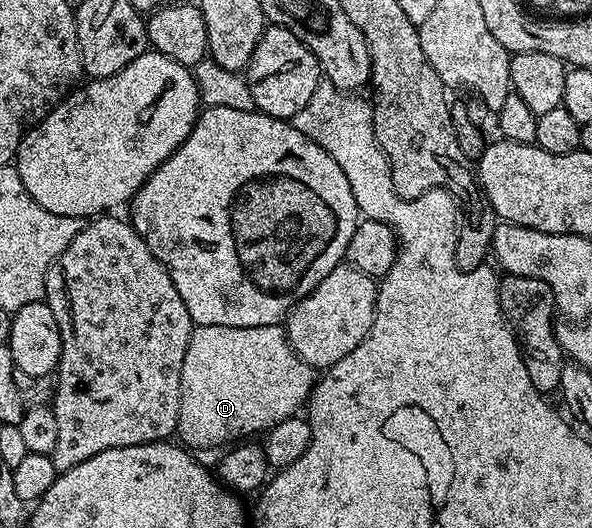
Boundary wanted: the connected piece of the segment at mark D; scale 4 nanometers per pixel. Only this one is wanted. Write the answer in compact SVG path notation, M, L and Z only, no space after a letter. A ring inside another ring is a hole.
M282 326L274 327L195 327L189 337L189 349L185 349L185 361L181 365L181 409L179 410L179 426L177 428L177 439L182 446L188 449L195 447L219 447L234 444L236 441L255 437L255 434L266 433L277 426L281 421L292 418L295 411L306 404L315 384L317 382L316 368L311 367L301 357L295 355L295 350L289 345L287 332Z

